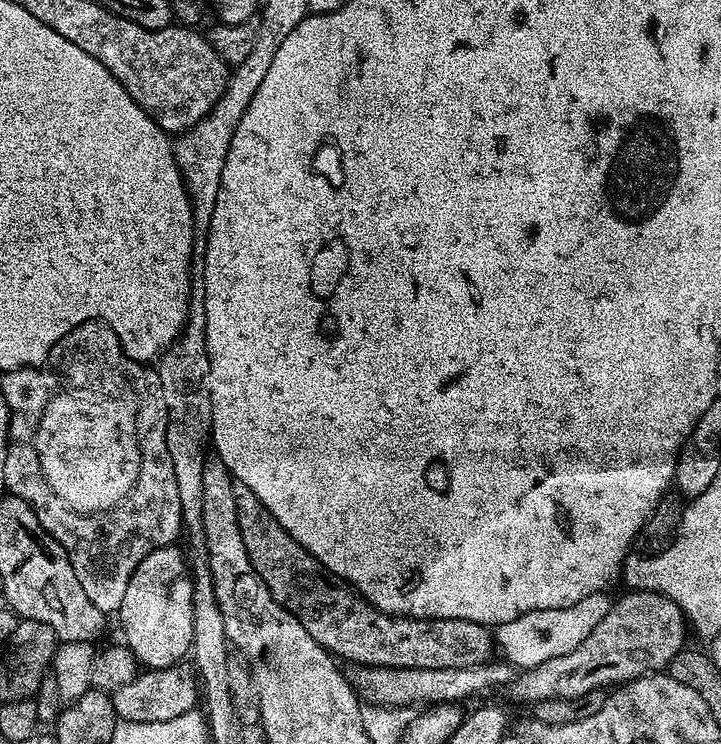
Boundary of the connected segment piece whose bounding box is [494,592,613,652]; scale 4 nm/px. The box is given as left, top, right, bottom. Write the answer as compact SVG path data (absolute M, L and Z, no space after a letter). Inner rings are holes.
M595 592L590 594L590 598L582 598L582 602L574 602L574 606L558 610L530 610L530 614L495 625L495 643L504 648L552 648L548 650L560 652L578 650L578 646L582 646L582 642L594 631L594 626L598 626L598 622L602 622L612 609L613 601L606 597L604 592Z

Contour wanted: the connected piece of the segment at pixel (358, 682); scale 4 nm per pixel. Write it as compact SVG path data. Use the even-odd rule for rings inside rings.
M489 662L479 664L478 666L470 666L469 668L447 668L446 670L426 670L425 668L365 668L356 666L351 669L350 679L352 687L356 689L357 696L361 701L367 702L372 706L383 706L385 708L403 709L404 704L428 704L424 706L435 706L438 704L453 704L461 702L467 696L478 696L482 692L488 691L490 688L498 688L502 684L504 686L511 685L514 679L514 671L508 664L496 664L497 662Z

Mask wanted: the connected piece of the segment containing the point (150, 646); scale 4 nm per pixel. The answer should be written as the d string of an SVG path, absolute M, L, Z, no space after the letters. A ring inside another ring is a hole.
M168 544L146 554L146 558L138 562L138 570L130 574L130 583L126 585L118 619L124 631L123 643L145 669L179 665L183 661L180 659L191 653L194 634L192 574L183 547Z

